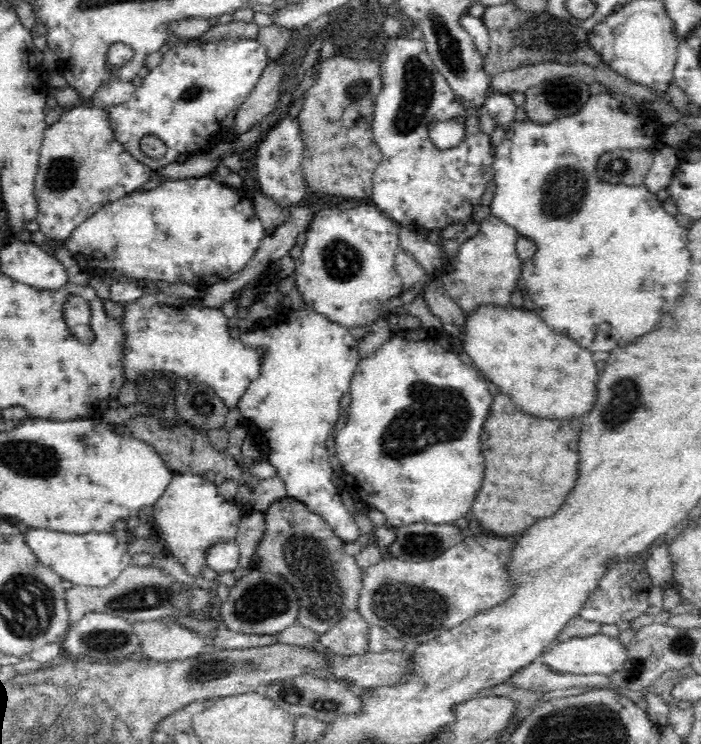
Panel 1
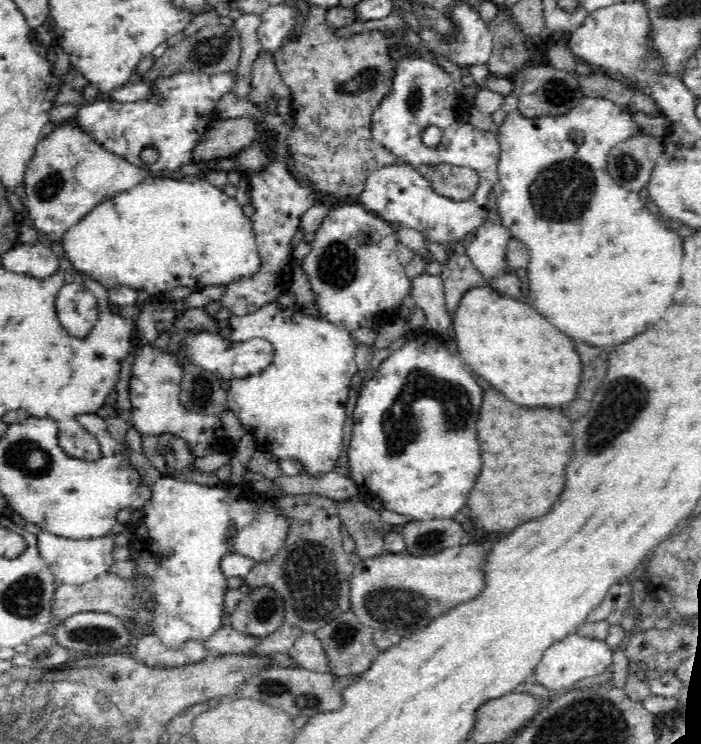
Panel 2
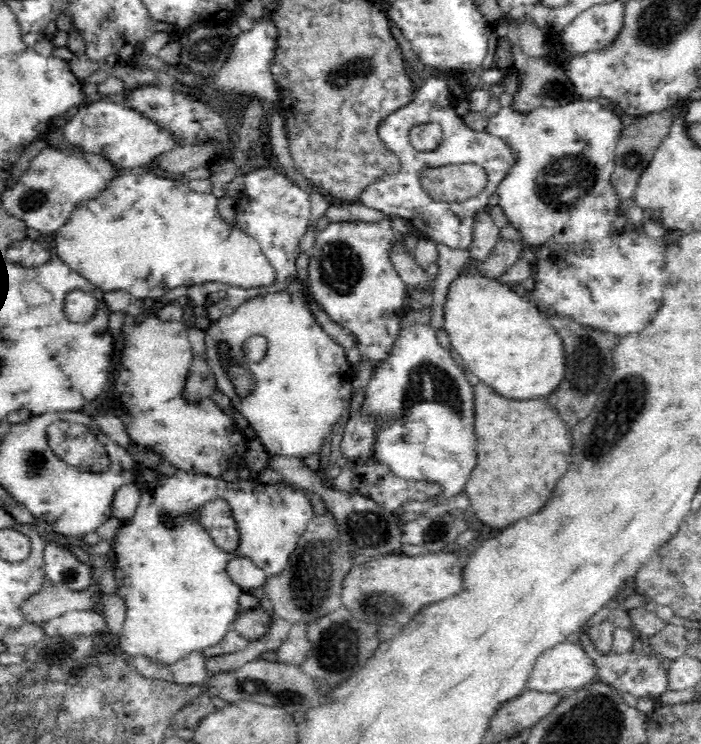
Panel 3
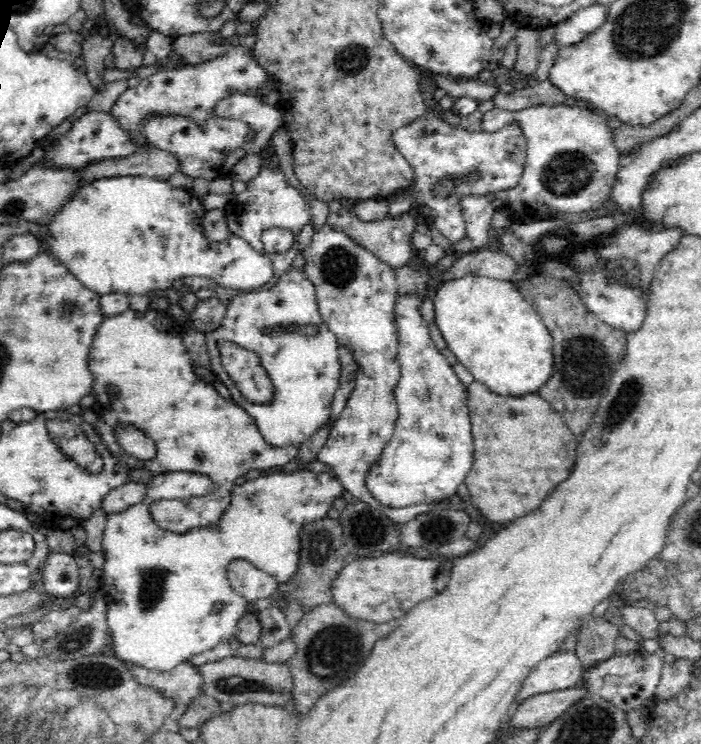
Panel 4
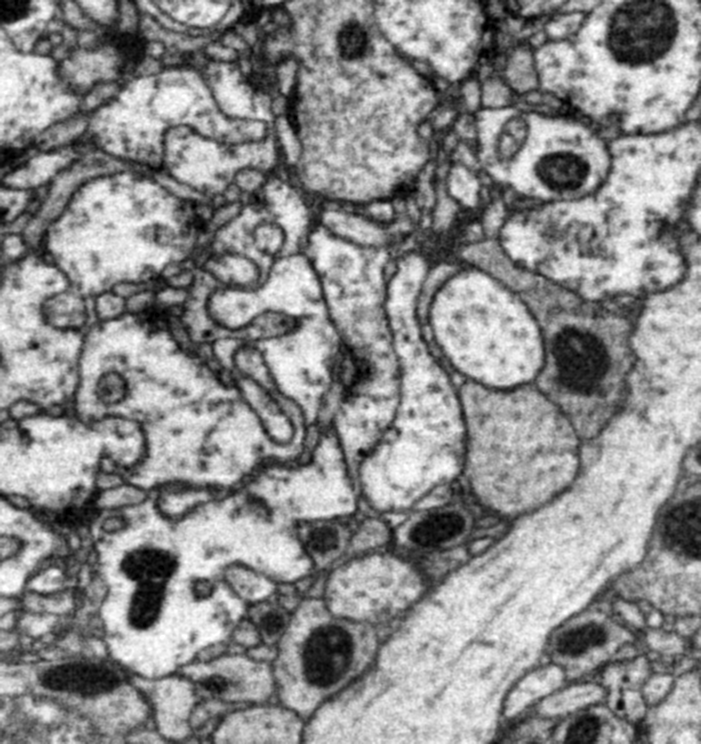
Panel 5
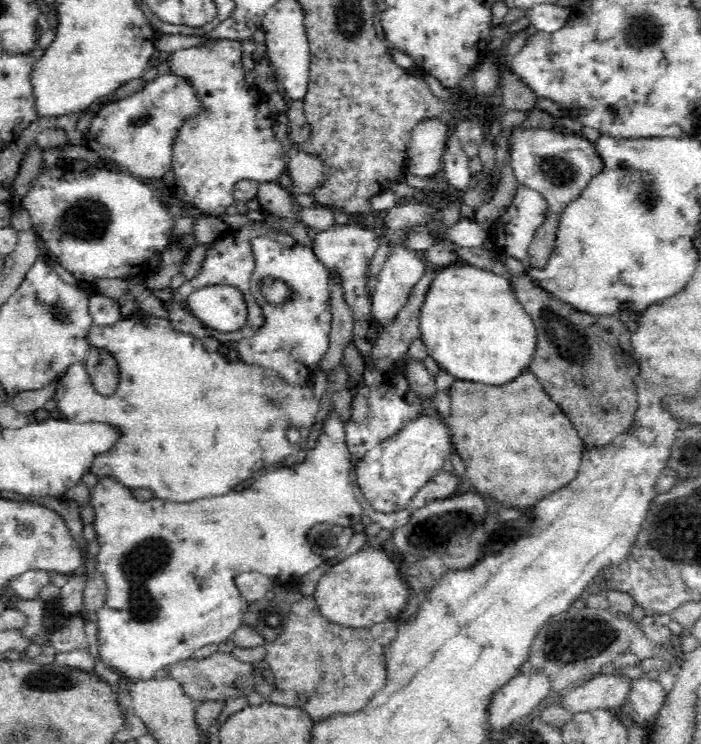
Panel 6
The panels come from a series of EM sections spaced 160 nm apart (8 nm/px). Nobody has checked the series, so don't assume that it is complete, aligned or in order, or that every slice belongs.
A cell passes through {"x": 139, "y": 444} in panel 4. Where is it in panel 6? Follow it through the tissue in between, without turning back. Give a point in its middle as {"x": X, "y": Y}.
{"x": 44, "y": 459}

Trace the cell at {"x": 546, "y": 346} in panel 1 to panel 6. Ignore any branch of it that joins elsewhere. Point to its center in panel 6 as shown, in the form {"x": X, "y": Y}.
{"x": 474, "y": 326}

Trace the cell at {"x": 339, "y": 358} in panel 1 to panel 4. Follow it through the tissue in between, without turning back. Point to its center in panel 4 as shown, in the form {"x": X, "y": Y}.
{"x": 306, "y": 371}

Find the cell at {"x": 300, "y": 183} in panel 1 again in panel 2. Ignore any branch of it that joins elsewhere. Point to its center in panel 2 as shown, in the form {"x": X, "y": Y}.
{"x": 279, "y": 201}

